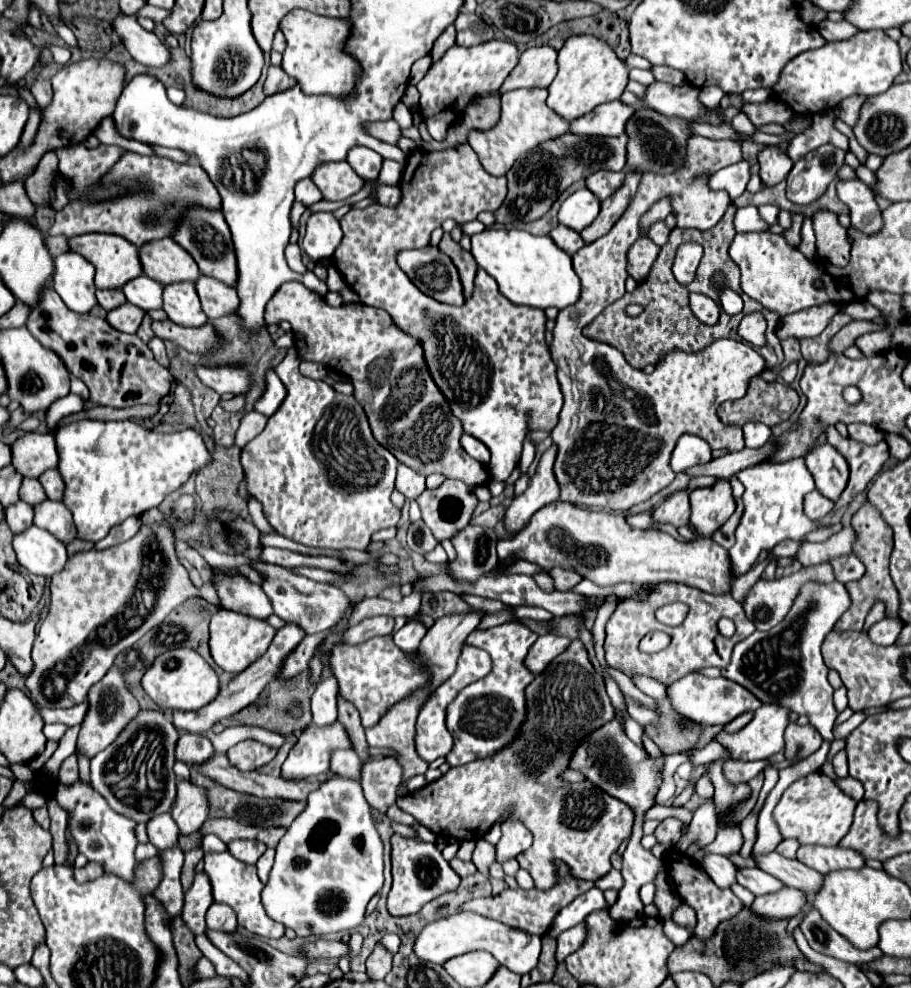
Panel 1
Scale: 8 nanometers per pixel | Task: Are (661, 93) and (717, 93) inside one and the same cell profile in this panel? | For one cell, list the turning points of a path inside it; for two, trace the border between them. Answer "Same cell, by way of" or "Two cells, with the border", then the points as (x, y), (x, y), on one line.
Two cells, with the border (700, 89), (700, 102), (702, 102), (702, 104), (705, 104), (705, 106), (707, 106), (708, 108), (720, 109)

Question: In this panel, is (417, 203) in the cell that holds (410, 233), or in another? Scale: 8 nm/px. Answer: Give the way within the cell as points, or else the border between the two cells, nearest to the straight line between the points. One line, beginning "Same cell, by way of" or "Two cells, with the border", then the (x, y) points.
Same cell, by way of (411, 230)

